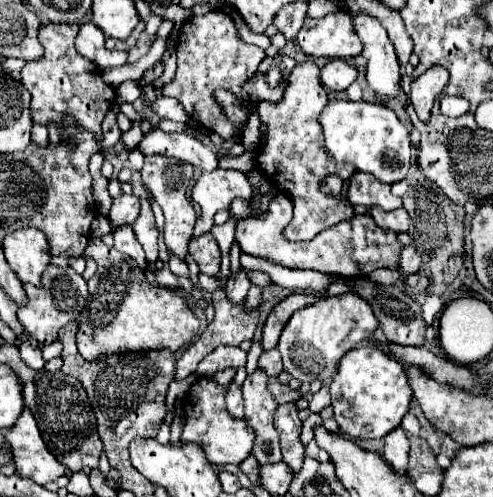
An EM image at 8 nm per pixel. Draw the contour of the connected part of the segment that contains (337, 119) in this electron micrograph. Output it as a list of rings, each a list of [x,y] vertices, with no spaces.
[[[330,101],[320,113],[326,149],[338,163],[352,163],[356,171],[372,173],[382,183],[402,181],[412,165],[412,141],[408,129],[400,123],[394,111],[380,103],[368,101]]]

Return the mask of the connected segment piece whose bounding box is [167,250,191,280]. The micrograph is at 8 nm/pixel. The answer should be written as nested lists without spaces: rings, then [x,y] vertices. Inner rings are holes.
[[[168,251],[169,255],[169,268],[177,276],[183,276],[191,280],[189,275],[189,269],[188,265],[185,261],[178,259],[177,257],[174,257],[170,251]]]

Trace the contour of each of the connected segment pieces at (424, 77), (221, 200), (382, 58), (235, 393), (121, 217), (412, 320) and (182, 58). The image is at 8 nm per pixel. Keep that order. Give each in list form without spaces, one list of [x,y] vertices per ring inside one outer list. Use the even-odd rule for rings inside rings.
[[[434,65],[426,73],[422,73],[418,79],[412,81],[410,99],[416,107],[432,107],[434,99],[442,93],[442,89],[448,83],[448,71]]]
[[[216,169],[212,173],[202,173],[192,187],[192,199],[202,207],[202,217],[196,221],[194,237],[212,229],[212,217],[220,209],[228,209],[230,201],[236,197],[250,199],[250,181],[244,173],[234,169]]]
[[[352,15],[354,29],[364,45],[362,57],[366,59],[366,81],[370,89],[384,97],[398,97],[400,87],[400,63],[392,41],[388,39],[382,23],[368,15]]]
[[[232,381],[226,393],[226,409],[234,419],[242,419],[244,417],[244,407],[242,407],[242,391],[240,387]]]
[[[120,195],[120,197],[116,197],[112,207],[110,207],[110,213],[108,213],[108,223],[110,223],[112,233],[118,227],[132,225],[134,219],[138,217],[138,211],[140,211],[138,197],[134,197],[134,195]]]
[[[356,279],[356,293],[360,297],[364,297],[374,307],[374,315],[380,321],[380,327],[382,327],[388,341],[398,343],[398,345],[414,345],[414,347],[424,345],[426,323],[422,319],[420,305],[412,297],[408,297],[402,289],[398,289],[398,287],[380,287],[380,285],[376,285],[368,279]]]
[[[210,11],[206,15],[194,15],[182,25],[176,47],[176,63],[178,63],[176,77],[172,83],[164,85],[162,95],[178,99],[194,121],[206,125],[206,129],[212,129],[224,141],[230,141],[236,135],[236,127],[232,121],[226,119],[222,109],[216,105],[212,91],[224,87],[248,99],[242,85],[256,73],[264,57],[266,57],[264,49],[248,45],[238,37],[234,21],[226,13]]]

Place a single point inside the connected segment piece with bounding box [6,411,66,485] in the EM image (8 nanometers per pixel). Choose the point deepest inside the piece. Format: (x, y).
(33, 460)

